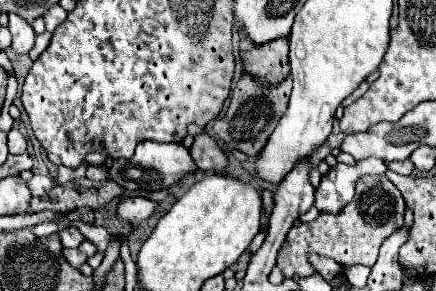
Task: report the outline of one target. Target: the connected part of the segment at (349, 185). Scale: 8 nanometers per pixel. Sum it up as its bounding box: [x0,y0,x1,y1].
[315,157,387,213]

